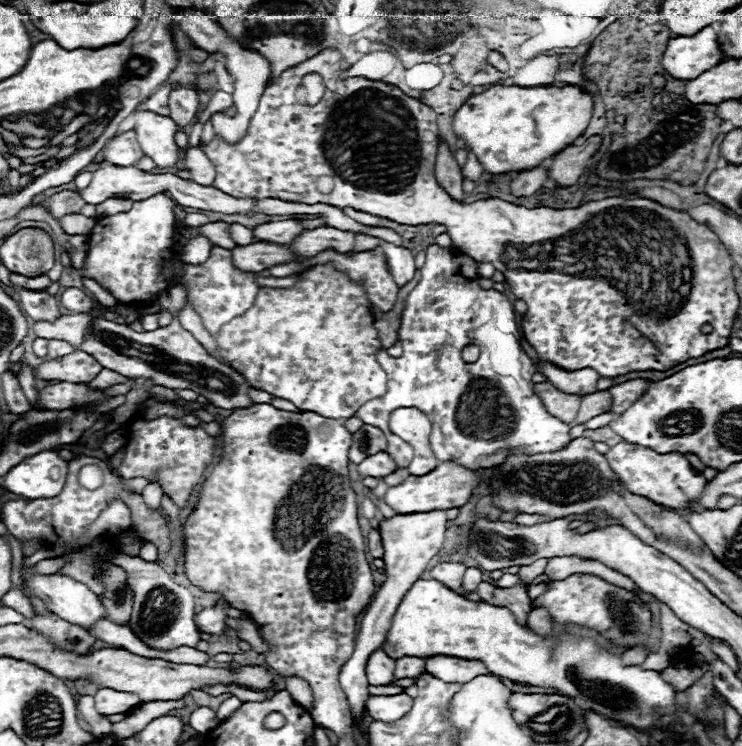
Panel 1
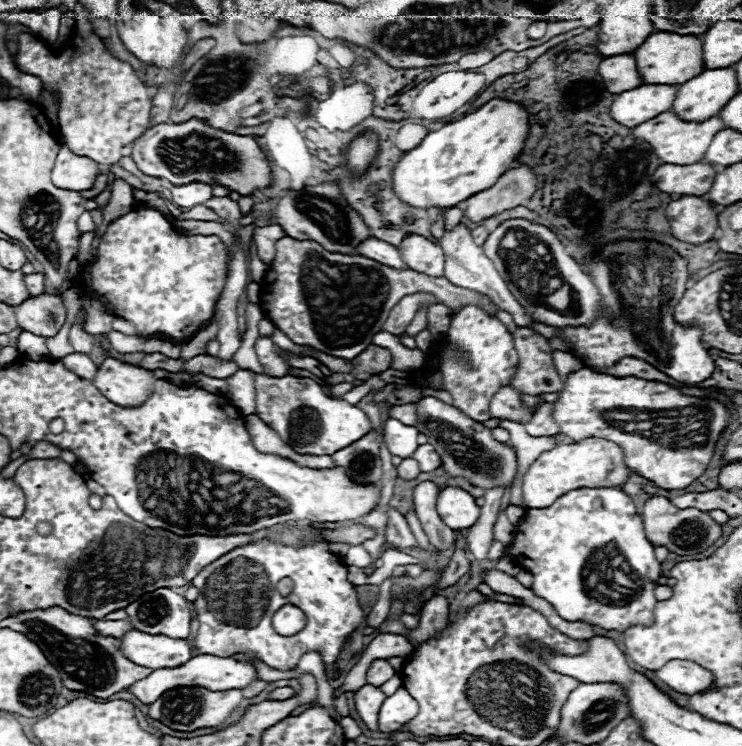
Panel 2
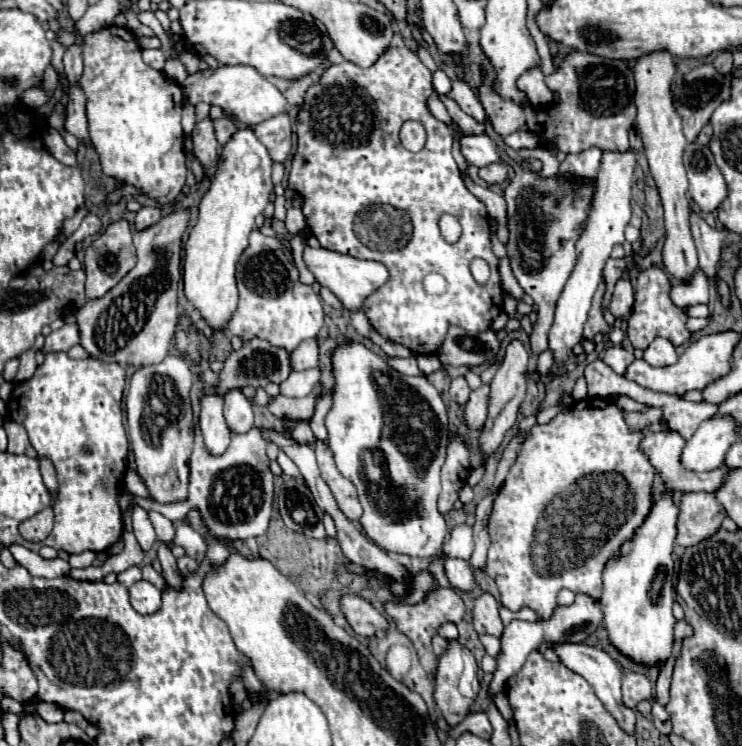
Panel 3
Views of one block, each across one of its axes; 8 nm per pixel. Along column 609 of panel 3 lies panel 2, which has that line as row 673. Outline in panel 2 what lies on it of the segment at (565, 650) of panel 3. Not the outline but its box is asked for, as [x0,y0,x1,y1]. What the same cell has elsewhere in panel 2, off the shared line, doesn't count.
[656,660,712,696]

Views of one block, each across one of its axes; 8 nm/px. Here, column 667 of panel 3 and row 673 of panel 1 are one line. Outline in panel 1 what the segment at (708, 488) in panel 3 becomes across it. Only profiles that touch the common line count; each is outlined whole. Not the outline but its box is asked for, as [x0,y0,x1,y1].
[426,656,488,682]

